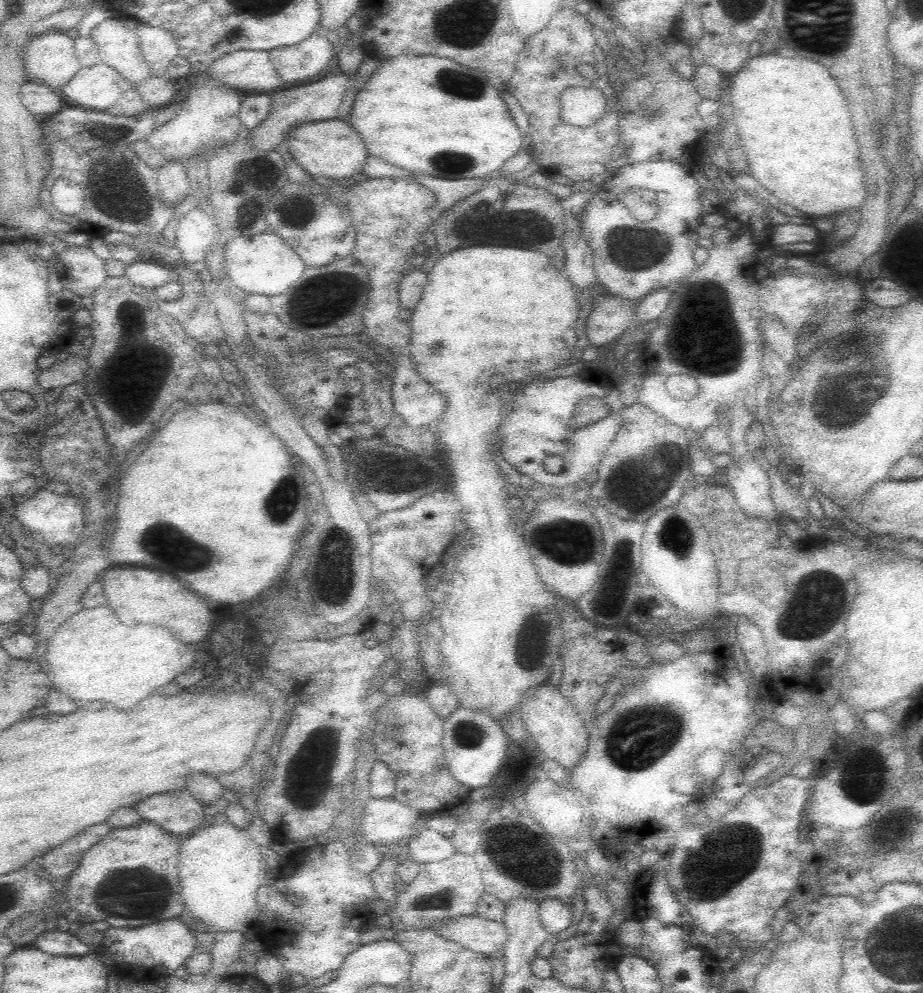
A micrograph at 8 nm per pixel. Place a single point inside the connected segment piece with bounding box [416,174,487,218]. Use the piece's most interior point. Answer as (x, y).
(448, 191)

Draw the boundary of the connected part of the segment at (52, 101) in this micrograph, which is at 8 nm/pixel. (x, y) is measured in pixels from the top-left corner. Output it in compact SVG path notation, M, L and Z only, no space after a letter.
M27 80L20 86L20 98L23 105L33 115L40 119L47 118L60 111L64 104L62 104L62 96L58 96L55 89L43 85L38 82L34 84L35 80Z

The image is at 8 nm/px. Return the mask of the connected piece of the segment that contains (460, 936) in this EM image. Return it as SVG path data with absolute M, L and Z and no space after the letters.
M478 914L446 919L434 929L440 936L460 942L463 947L487 957L502 950L507 941L503 922L488 920Z

